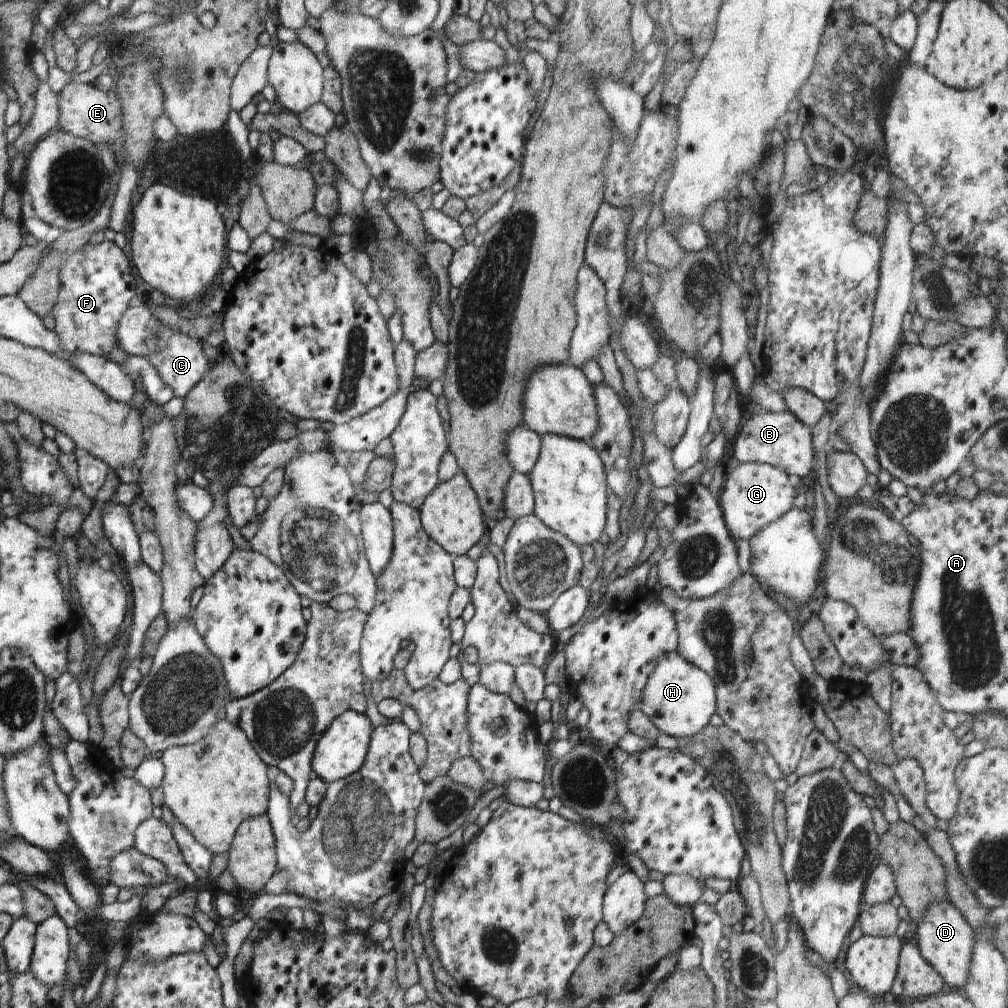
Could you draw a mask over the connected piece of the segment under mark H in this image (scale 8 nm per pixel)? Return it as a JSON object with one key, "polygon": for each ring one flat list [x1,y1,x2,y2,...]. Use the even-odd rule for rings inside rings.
{"polygon":[[670,651,661,656,661,659,655,664,654,670,648,676,638,706,637,710,642,711,660,733,673,736,675,739,693,737,709,724,710,717,716,713,715,684,706,672,682,658,677,651]]}

